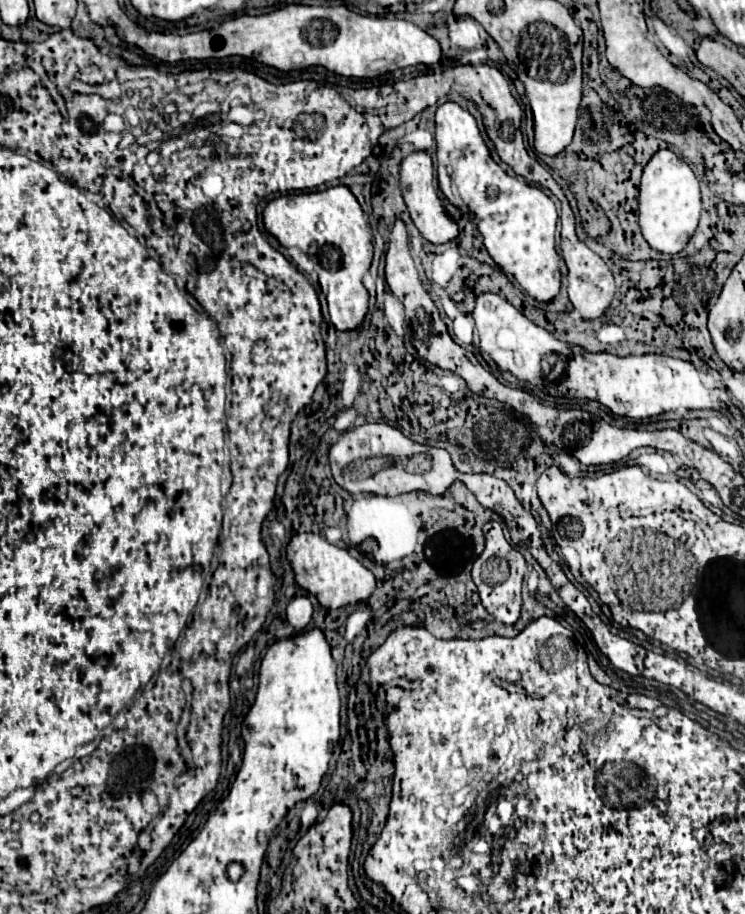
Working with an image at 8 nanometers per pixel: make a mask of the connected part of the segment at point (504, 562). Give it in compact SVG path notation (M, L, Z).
M500 522L484 524L484 536L486 536L486 548L472 566L472 580L478 588L478 596L486 612L492 614L502 624L514 624L520 618L520 608L522 608L520 588L522 588L522 578L526 574L526 560L516 548L508 544Z

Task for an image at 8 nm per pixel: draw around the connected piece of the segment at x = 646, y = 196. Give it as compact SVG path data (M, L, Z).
M658 150L644 166L638 188L638 218L646 242L664 254L682 252L700 218L700 184L692 168L672 150Z

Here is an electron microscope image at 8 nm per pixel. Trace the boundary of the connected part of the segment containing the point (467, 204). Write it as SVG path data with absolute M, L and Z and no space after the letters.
M454 102L442 104L435 112L435 133L437 179L442 194L448 198L450 204L456 208L464 208L468 214L474 216L474 224L478 226L480 234L484 236L484 246L490 258L504 270L504 274L512 274L516 282L522 286L526 294L530 294L538 302L550 302L560 292L560 268L558 268L558 254L554 250L554 230L558 222L558 212L554 202L536 186L510 178L490 156L484 138L476 126L474 116L460 108Z

